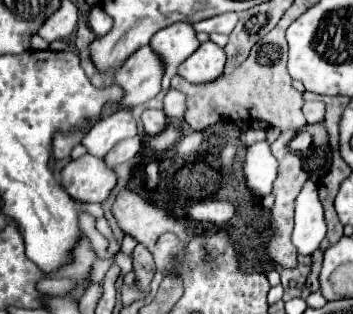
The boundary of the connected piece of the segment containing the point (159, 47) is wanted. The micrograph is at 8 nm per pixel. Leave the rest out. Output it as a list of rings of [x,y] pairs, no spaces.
[[[174,23],[166,29],[160,29],[152,37],[150,47],[152,47],[152,51],[156,51],[156,55],[160,57],[162,65],[164,65],[164,77],[162,77],[164,91],[170,87],[170,81],[176,75],[176,67],[190,53],[194,53],[198,45],[200,43],[196,39],[196,33],[194,33],[192,25],[188,25],[188,23]]]

